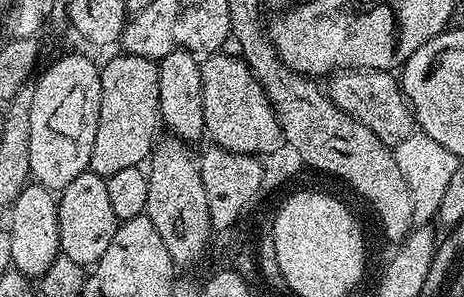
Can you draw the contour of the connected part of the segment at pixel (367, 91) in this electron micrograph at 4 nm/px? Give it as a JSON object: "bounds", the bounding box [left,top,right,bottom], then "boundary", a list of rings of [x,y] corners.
{"bounds":[325,70,413,148],"boundary":[[[341,70],[330,75],[325,93],[337,108],[341,108],[353,120],[365,124],[377,140],[394,148],[413,132],[413,115],[403,96],[401,82],[390,70]]]}

